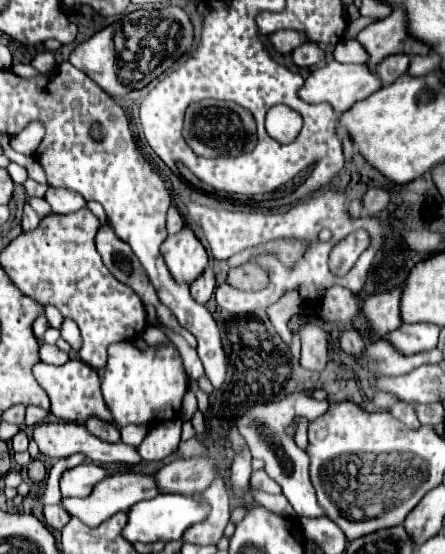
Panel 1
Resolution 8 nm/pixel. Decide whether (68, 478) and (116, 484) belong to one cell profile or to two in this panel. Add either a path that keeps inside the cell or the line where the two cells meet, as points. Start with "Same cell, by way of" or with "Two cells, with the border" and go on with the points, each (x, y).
Two cells, with the border (62, 498), (88, 497), (91, 494), (91, 491), (94, 490), (94, 488), (97, 486), (97, 483), (103, 482), (103, 479), (110, 477), (110, 474)

